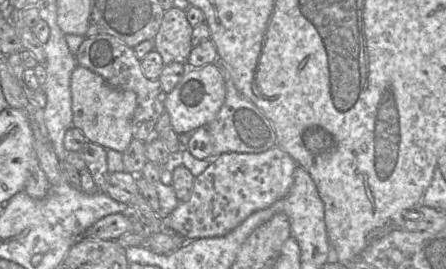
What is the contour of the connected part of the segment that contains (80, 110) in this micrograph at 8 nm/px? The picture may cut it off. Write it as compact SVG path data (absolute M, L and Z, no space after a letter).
M77 65L71 74L70 89L72 126L82 132L88 142L123 154L133 140L132 118L136 108L136 93L109 85L101 76L81 65Z

